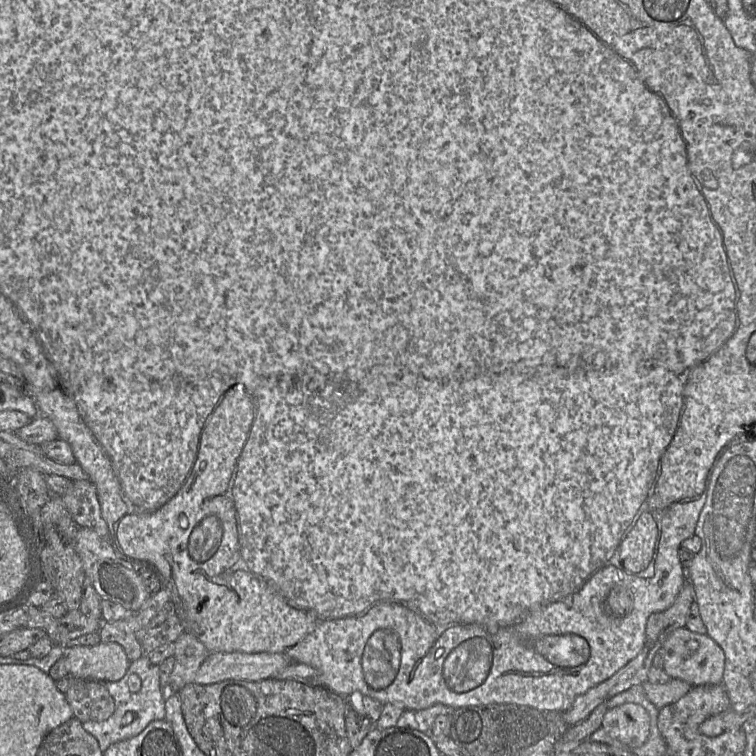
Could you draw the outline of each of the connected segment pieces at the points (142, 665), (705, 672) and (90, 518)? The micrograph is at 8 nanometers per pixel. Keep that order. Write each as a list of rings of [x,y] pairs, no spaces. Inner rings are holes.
[[[148,656],[132,662],[121,680],[101,683],[104,683],[114,699],[114,714],[103,722],[89,721],[82,723],[82,726],[97,739],[102,753],[114,743],[139,735],[152,721],[165,719],[165,699],[168,693],[164,692],[160,686],[159,665],[153,665]],[[131,675],[137,675],[141,679],[141,689],[137,693],[131,693],[129,690],[128,679]]]
[[[687,628],[674,630],[661,647],[663,651],[663,669],[671,680],[666,684],[642,684],[649,701],[659,710],[664,706],[677,702],[692,687],[716,685],[723,681],[725,654],[721,647],[708,635],[694,633]]]
[[[73,480],[72,486],[61,495],[63,504],[80,528],[92,528],[99,535],[108,535],[107,523],[101,515],[96,488],[90,480]]]

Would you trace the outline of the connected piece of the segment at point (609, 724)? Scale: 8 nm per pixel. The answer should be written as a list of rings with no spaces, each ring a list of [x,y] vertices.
[[[625,703],[608,709],[601,727],[624,746],[638,748],[649,737],[650,717],[641,705]]]

